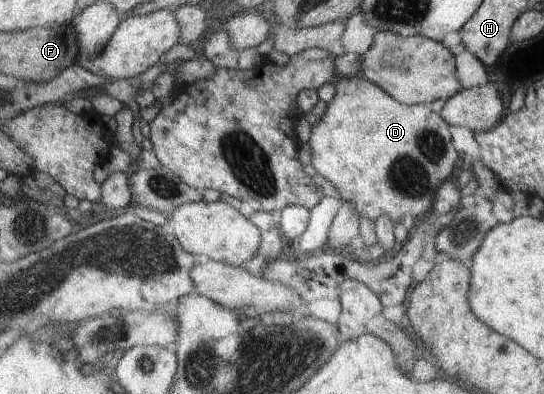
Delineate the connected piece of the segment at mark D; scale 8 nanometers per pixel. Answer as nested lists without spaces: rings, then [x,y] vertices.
[[[342,76],[337,80],[335,99],[328,104],[325,117],[311,127],[309,170],[331,181],[339,190],[340,200],[352,203],[362,218],[376,223],[381,216],[387,215],[395,224],[406,220],[413,222],[431,207],[435,191],[431,187],[440,187],[451,175],[457,152],[449,141],[449,127],[425,105],[401,105],[379,85],[361,77]]]

